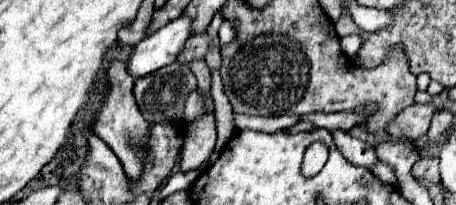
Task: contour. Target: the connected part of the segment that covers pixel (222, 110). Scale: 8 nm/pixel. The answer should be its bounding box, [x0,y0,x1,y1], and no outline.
[210,71,234,153]

